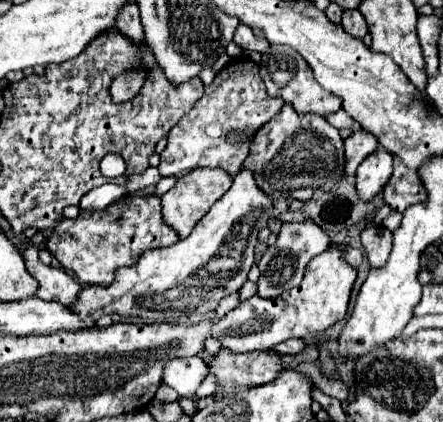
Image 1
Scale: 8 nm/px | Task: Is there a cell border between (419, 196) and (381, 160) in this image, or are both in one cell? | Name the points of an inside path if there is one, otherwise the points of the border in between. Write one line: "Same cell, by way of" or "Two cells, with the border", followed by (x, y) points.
Two cells, with the border (383, 191), (383, 188), (385, 188), (386, 183), (389, 182), (394, 172), (394, 156)

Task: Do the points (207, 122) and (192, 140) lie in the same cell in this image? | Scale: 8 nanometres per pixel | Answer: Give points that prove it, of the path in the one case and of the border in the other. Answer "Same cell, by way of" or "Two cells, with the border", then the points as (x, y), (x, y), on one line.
Same cell, by way of (194, 129)

